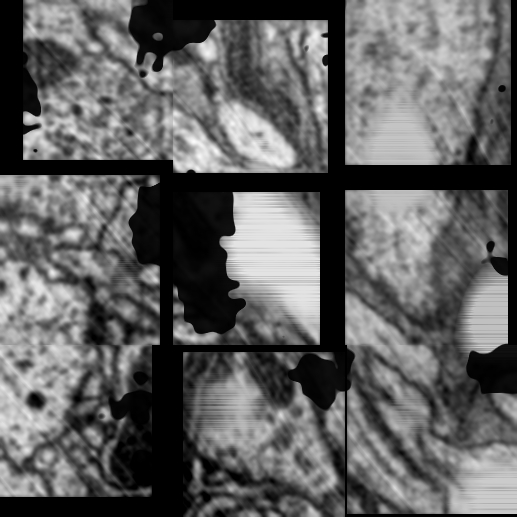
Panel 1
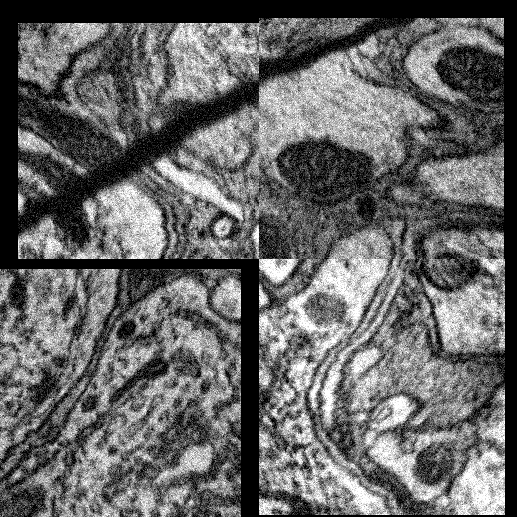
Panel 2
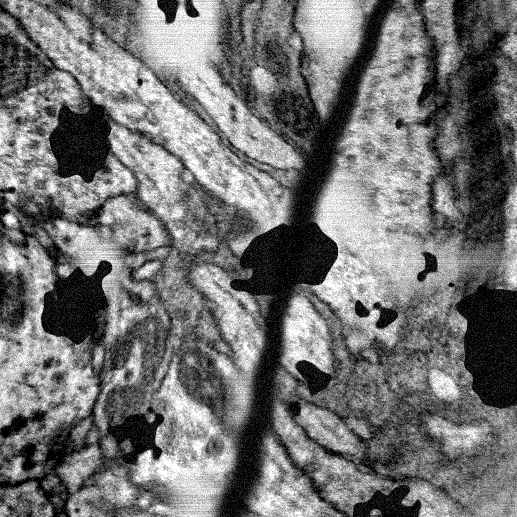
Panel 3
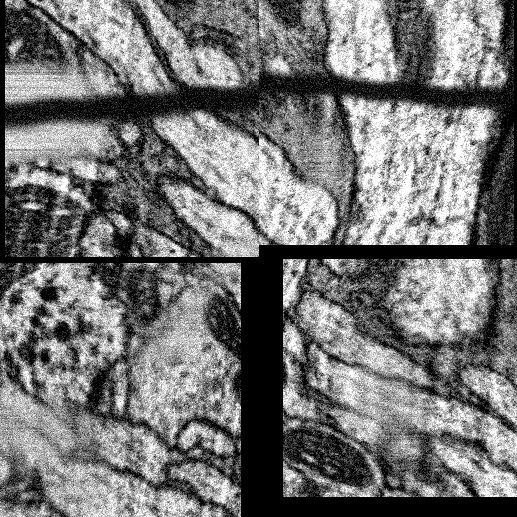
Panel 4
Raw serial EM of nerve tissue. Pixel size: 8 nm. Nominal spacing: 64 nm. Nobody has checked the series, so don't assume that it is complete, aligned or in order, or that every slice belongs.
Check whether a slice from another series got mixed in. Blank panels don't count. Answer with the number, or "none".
2

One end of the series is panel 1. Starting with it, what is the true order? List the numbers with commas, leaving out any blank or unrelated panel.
1, 3, 4

